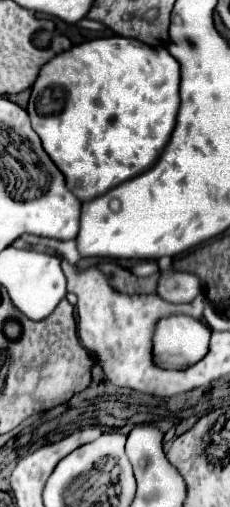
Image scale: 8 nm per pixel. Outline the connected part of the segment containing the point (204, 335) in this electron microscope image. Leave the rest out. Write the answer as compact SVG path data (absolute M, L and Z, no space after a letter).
M189 315L159 319L153 333L153 363L161 369L187 369L205 357L211 331Z

